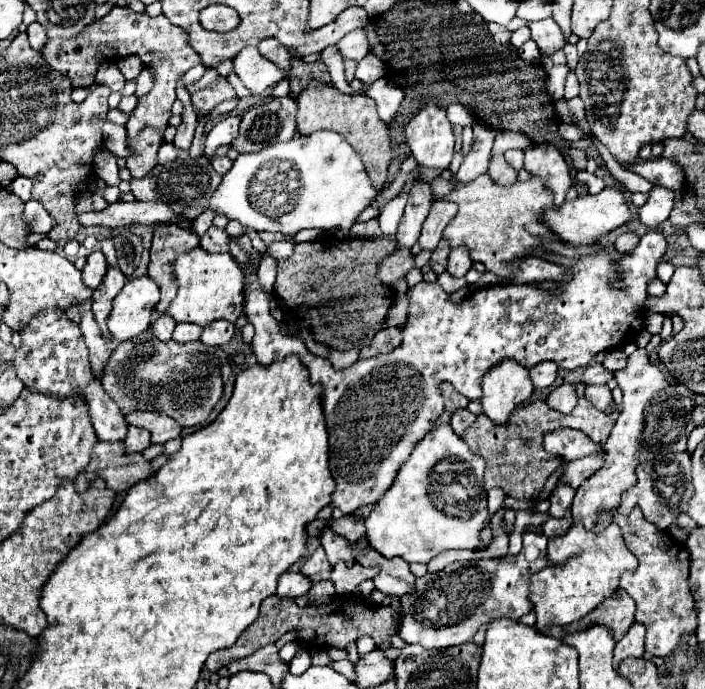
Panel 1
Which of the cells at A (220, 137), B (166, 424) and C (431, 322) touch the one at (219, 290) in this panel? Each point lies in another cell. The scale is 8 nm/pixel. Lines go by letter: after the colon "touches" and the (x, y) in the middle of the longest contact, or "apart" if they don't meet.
A: apart
B: apart
C: touches (243, 294)

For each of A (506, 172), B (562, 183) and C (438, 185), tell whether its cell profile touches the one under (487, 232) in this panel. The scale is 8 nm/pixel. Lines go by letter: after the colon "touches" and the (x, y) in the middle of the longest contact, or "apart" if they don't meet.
A: touches (497, 182)
B: touches (547, 186)
C: touches (450, 190)

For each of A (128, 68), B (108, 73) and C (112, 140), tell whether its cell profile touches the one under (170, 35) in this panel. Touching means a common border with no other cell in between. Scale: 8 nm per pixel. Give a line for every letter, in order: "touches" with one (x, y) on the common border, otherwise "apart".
A: touches (134, 55)
B: touches (100, 65)
C: touches (126, 143)

